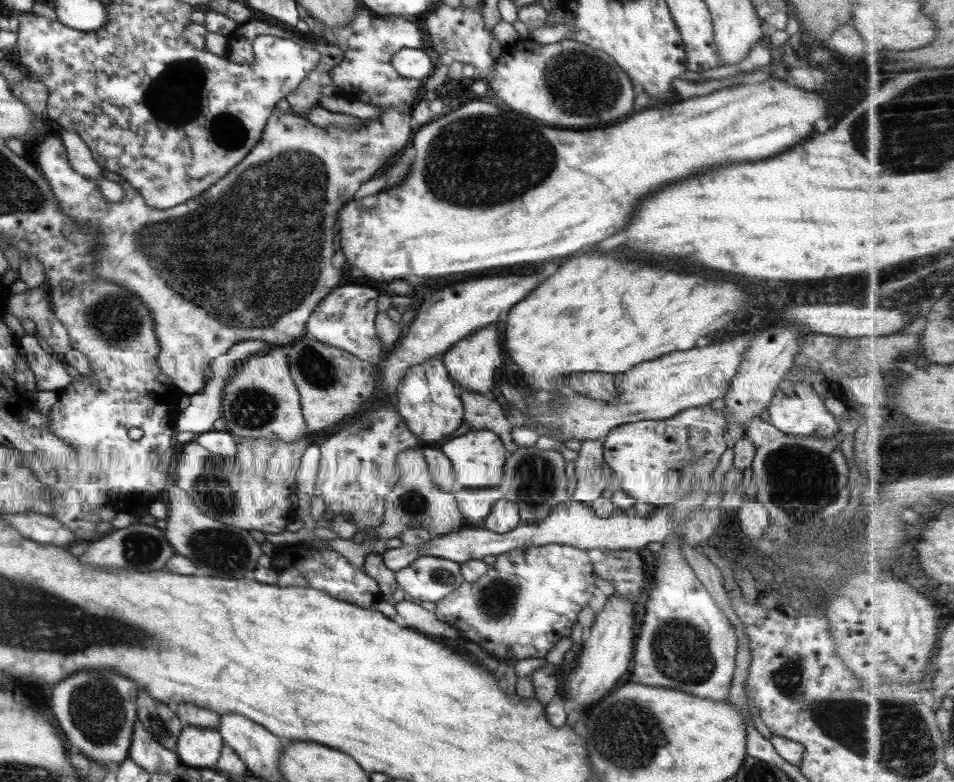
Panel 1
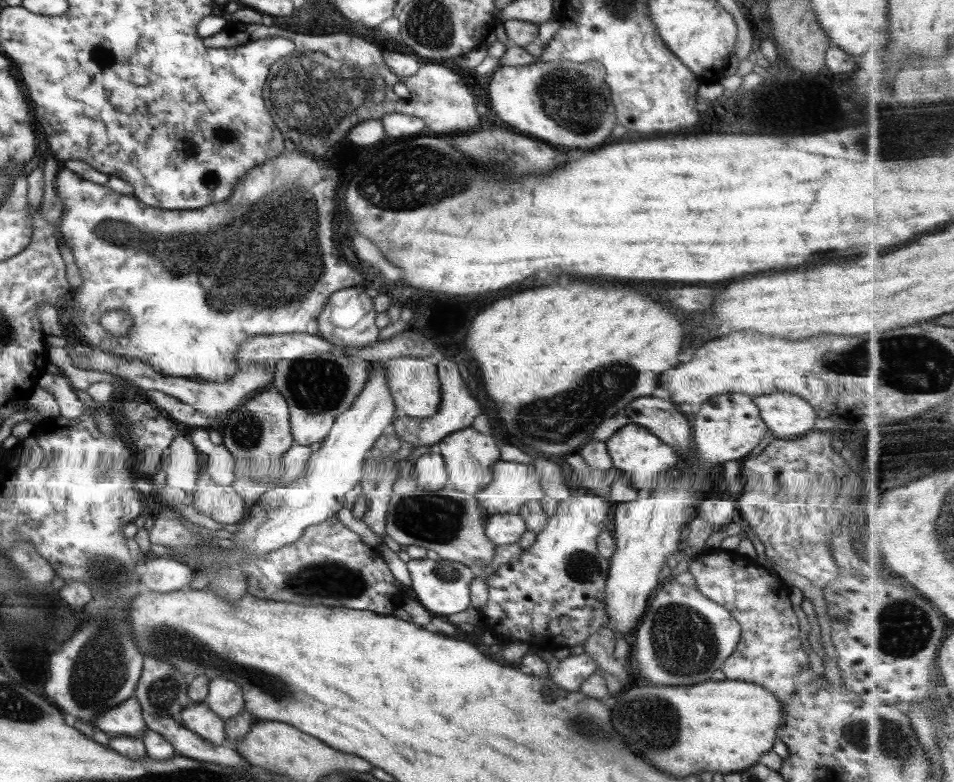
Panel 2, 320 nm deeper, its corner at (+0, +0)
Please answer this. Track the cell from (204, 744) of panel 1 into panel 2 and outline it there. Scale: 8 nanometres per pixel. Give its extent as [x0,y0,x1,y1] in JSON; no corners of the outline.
[178,702,226,745]

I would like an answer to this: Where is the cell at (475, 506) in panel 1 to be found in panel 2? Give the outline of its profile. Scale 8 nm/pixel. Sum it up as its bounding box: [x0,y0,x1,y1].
[476,459,545,516]

